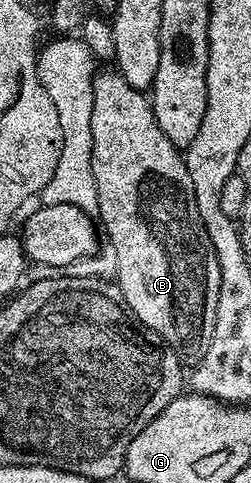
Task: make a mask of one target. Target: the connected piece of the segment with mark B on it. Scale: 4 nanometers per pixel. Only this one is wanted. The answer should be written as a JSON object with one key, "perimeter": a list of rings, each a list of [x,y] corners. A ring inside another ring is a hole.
{"perimeter":[[[113,69],[103,72],[100,70],[94,74],[91,135],[91,169],[96,187],[95,215],[104,234],[106,231],[110,241],[113,242],[110,243],[111,249],[118,261],[118,271],[115,278],[117,287],[123,293],[123,297],[127,297],[127,305],[135,313],[135,317],[139,317],[139,321],[143,325],[147,325],[155,333],[159,333],[159,337],[165,340],[177,352],[178,356],[184,357],[186,360],[189,358],[190,361],[199,360],[203,357],[203,353],[207,353],[207,345],[211,345],[211,333],[215,333],[215,305],[219,305],[219,261],[215,257],[215,249],[211,247],[211,237],[207,237],[207,229],[203,229],[199,208],[195,206],[195,187],[192,184],[191,173],[187,170],[184,156],[180,148],[168,140],[167,135],[159,128],[150,98],[144,92],[134,89],[120,72]]]}

